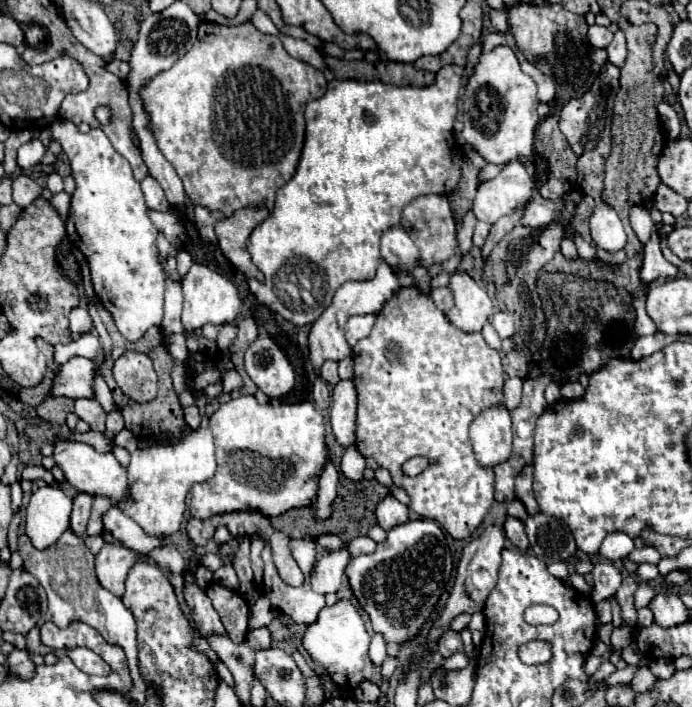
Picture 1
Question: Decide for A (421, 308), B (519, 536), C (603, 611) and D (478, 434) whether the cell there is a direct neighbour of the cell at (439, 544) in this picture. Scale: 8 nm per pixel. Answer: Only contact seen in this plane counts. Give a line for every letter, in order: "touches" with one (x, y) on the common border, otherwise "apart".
A: touches (434, 521)
B: apart
C: apart
D: apart

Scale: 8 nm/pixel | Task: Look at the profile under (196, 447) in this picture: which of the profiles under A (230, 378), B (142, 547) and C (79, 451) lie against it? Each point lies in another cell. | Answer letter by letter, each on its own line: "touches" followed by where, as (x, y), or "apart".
A: apart
B: touches (137, 523)
C: touches (128, 487)

